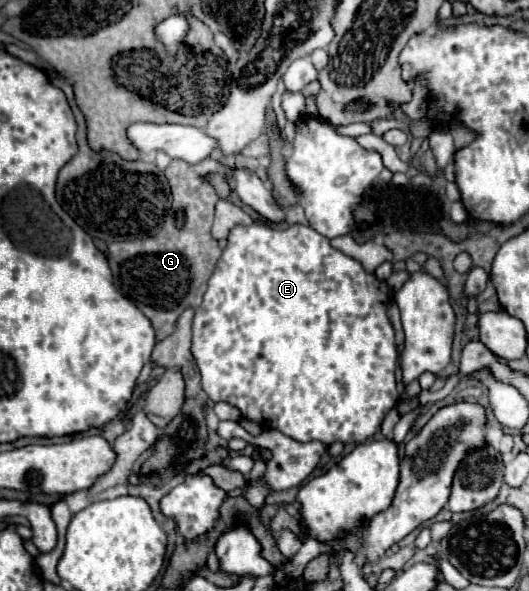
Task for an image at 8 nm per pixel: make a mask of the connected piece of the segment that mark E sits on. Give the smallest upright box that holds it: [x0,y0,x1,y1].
[191,221,399,444]

